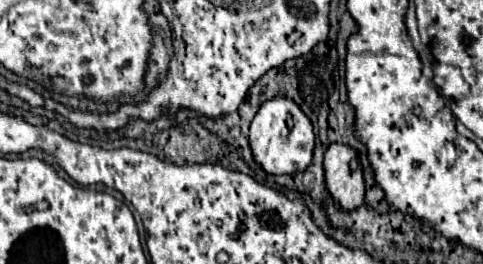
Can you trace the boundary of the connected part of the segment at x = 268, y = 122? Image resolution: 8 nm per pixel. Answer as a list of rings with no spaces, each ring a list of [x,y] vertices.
[[[276,97],[266,103],[262,103],[260,111],[256,113],[252,125],[250,125],[250,149],[254,155],[254,161],[272,175],[294,175],[302,173],[310,161],[312,161],[312,149],[314,149],[314,131],[310,119],[304,115],[304,111],[286,97]]]

